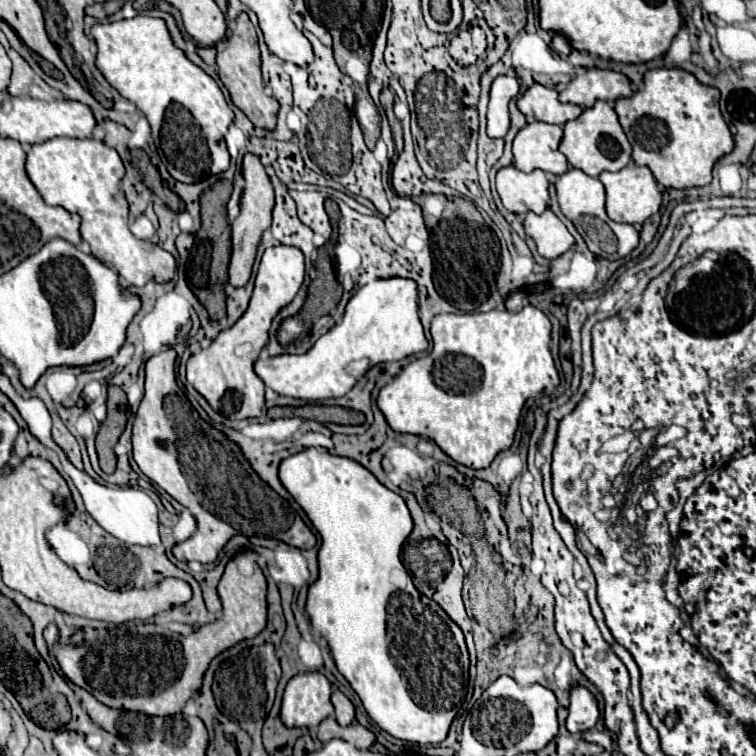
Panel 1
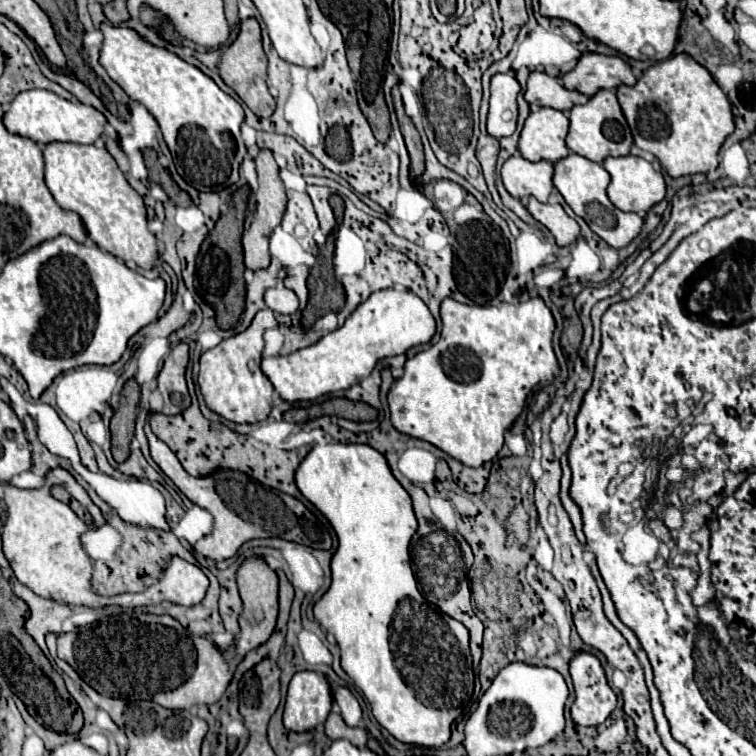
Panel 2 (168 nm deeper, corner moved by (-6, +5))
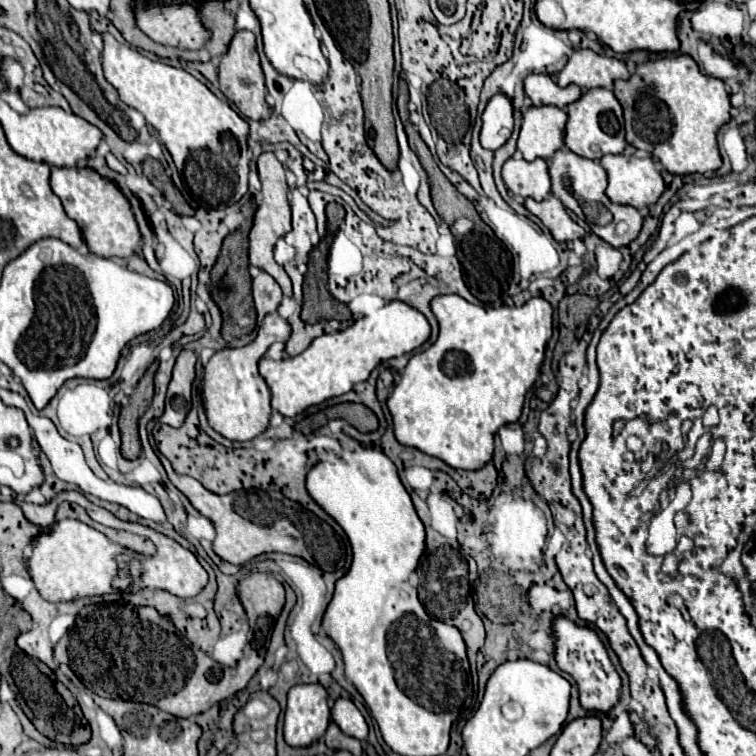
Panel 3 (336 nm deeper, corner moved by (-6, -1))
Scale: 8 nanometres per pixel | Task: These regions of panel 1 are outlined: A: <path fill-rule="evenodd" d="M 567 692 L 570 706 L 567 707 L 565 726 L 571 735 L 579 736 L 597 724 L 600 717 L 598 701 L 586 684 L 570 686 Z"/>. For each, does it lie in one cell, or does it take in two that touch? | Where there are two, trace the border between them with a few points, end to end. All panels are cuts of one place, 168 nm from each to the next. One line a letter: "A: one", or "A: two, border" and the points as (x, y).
A: one

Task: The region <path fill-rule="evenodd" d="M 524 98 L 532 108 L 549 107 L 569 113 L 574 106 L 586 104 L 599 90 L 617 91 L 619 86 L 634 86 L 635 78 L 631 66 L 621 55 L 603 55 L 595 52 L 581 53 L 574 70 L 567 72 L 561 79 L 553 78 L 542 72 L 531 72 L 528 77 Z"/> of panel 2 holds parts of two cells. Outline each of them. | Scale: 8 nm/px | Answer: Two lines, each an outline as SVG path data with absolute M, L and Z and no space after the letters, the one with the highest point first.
M595 52L581 53L574 70L561 76L561 84L564 87L579 92L579 94L584 94L588 98L594 96L599 90L613 90L616 92L619 86L634 86L636 81L637 79L626 58L621 55L604 56Z
M531 72L527 81L524 98L532 108L549 107L568 114L574 106L586 104L589 100L588 96L564 87L561 79L542 72Z

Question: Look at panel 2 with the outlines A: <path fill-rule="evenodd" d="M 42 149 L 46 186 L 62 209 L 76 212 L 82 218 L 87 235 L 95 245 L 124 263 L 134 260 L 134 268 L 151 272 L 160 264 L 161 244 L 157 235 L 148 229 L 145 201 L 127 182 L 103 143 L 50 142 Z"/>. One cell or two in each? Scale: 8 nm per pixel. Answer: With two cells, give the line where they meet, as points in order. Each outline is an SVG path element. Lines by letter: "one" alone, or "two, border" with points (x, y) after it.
A: one

